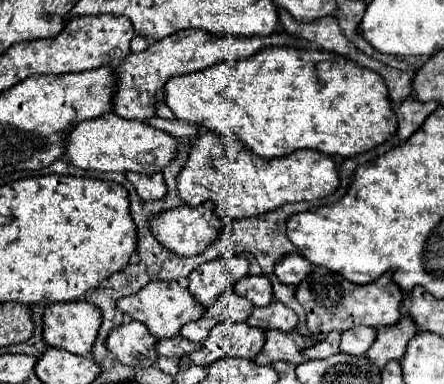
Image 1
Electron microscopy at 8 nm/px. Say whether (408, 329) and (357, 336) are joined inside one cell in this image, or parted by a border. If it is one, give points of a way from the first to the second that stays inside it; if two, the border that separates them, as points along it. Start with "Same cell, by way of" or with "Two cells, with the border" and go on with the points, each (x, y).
Two cells, with the border (365, 356), (366, 351), (368, 351), (368, 349), (372, 346), (372, 343), (374, 343), (374, 341), (376, 340), (377, 330)

